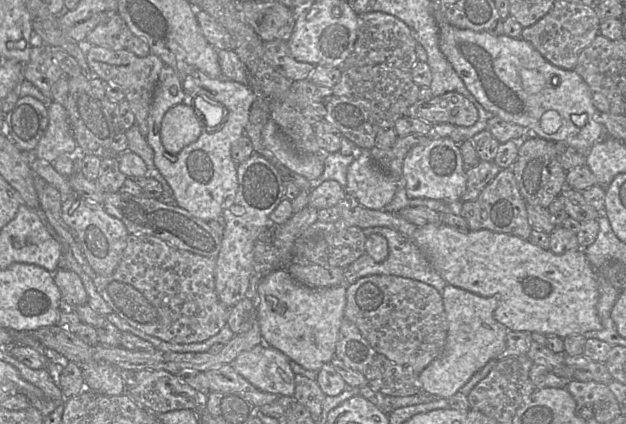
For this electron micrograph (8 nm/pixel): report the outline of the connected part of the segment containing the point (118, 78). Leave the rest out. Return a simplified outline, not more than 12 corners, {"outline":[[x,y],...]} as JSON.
{"outline":[[92,46],[92,73],[119,86],[148,135],[148,114],[165,64],[152,53]]}

